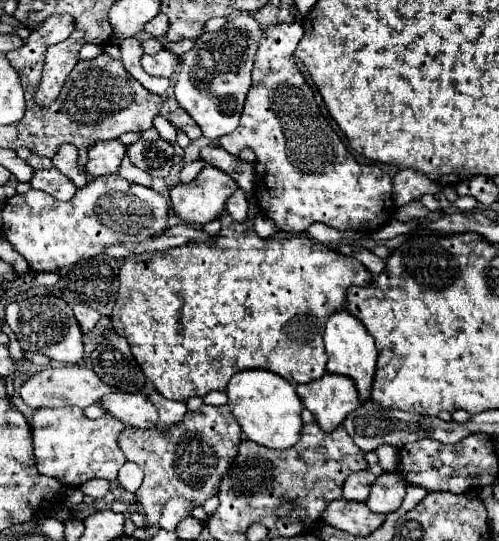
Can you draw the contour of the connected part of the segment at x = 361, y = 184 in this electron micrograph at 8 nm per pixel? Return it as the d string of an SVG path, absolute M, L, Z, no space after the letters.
M281 22L263 28L251 72L253 84L245 100L241 122L233 134L219 140L219 146L233 156L237 156L243 148L251 148L255 152L255 198L259 212L271 218L283 232L303 234L305 228L313 222L323 222L335 230L379 230L395 216L395 204L391 200L391 178L381 172L379 166L359 164L347 152L345 144L335 134L327 118L319 112L315 94L305 82L293 56L301 36L303 26L299 22Z

